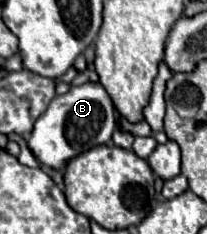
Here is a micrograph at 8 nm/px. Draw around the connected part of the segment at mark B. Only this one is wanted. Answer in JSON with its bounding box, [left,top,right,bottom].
[27,83,115,169]

